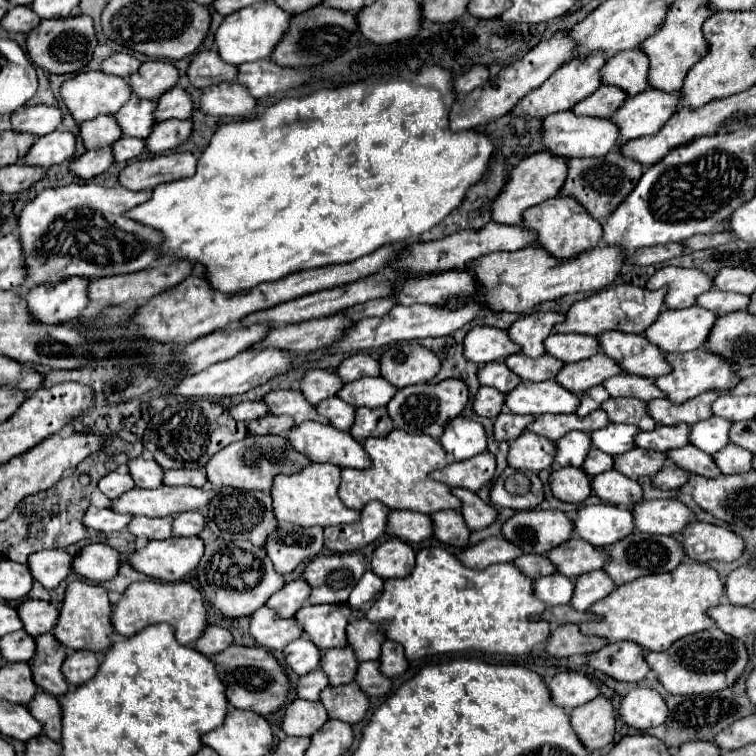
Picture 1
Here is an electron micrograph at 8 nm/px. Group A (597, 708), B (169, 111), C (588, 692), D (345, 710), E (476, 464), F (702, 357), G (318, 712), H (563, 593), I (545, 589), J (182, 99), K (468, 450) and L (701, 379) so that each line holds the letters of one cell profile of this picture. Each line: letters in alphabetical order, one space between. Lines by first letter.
A
B J
C
D
E
F L
G
H I
K

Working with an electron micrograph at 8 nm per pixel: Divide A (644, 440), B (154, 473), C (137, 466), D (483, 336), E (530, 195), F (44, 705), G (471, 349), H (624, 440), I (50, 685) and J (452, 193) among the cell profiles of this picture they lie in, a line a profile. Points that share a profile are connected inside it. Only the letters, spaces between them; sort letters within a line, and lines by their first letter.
A
B C
D G
E
F
H
I
J

